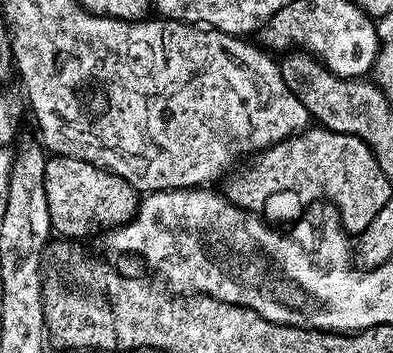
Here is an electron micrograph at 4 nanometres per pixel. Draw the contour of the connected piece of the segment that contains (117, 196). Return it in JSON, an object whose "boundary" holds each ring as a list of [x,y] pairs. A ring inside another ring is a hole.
{"boundary":[[[52,155],[44,162],[47,206],[53,230],[61,238],[84,237],[91,229],[119,229],[136,216],[138,191],[109,169],[100,169],[82,159]]]}

